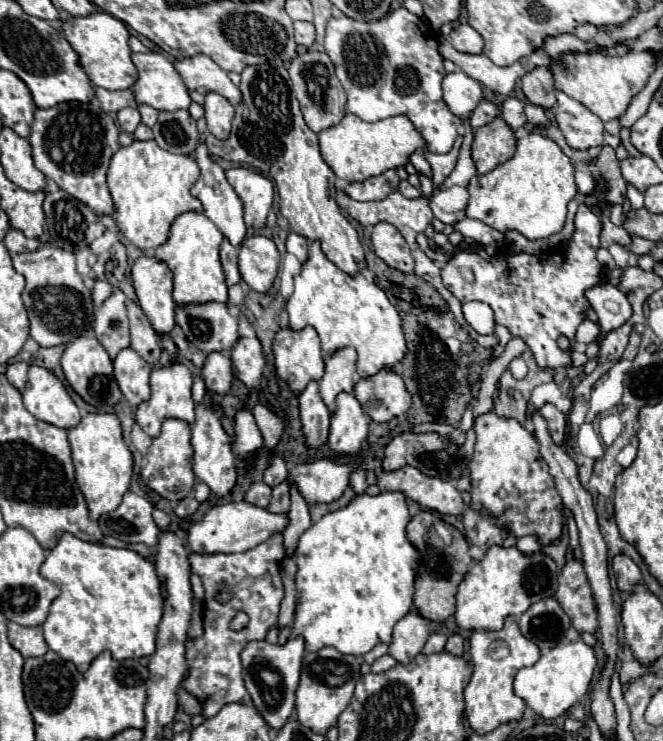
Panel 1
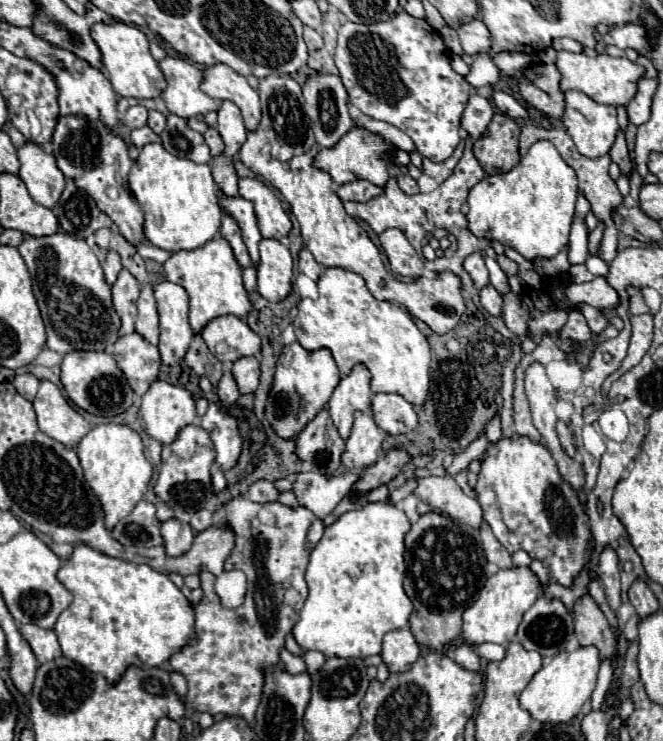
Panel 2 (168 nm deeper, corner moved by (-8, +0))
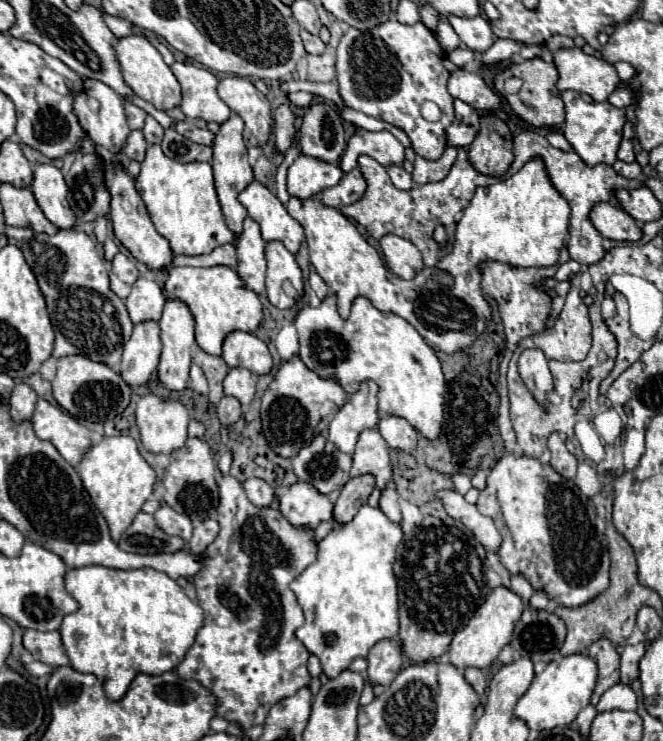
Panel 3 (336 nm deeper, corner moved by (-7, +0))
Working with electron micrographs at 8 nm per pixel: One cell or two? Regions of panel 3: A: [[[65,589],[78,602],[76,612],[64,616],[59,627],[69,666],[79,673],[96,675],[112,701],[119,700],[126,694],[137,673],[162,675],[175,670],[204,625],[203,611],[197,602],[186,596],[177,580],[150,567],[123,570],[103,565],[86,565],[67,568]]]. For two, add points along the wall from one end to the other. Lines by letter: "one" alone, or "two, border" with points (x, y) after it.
A: one

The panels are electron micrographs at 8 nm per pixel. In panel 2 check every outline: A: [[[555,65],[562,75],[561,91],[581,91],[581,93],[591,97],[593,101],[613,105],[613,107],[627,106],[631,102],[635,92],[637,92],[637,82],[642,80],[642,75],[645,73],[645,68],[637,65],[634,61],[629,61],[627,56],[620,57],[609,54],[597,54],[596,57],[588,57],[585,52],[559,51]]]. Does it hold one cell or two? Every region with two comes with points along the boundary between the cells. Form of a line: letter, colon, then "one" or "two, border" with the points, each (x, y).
A: one

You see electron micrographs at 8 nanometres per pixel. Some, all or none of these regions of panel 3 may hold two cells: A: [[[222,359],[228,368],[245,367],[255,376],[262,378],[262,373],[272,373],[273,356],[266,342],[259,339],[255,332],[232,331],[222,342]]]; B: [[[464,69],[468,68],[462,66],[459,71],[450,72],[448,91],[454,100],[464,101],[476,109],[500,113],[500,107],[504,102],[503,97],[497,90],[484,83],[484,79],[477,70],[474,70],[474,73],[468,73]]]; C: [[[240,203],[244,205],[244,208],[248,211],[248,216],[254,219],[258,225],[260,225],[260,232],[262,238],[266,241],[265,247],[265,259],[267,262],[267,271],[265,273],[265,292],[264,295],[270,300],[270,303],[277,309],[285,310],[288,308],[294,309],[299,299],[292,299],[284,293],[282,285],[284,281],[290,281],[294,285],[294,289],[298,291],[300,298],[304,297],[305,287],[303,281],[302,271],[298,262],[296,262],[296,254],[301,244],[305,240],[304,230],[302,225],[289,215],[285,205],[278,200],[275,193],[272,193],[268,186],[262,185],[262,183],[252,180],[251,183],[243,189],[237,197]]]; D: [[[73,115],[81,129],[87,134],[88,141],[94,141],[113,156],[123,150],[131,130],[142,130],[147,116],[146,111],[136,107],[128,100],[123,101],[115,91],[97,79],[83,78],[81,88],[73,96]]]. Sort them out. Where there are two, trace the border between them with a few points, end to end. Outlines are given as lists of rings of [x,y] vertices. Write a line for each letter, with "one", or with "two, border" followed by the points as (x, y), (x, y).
A: one
B: one
C: two, border (267, 242), (269, 240), (279, 240), (293, 254)
D: two, border (124, 101), (122, 103), (123, 110), (126, 122), (131, 129)

